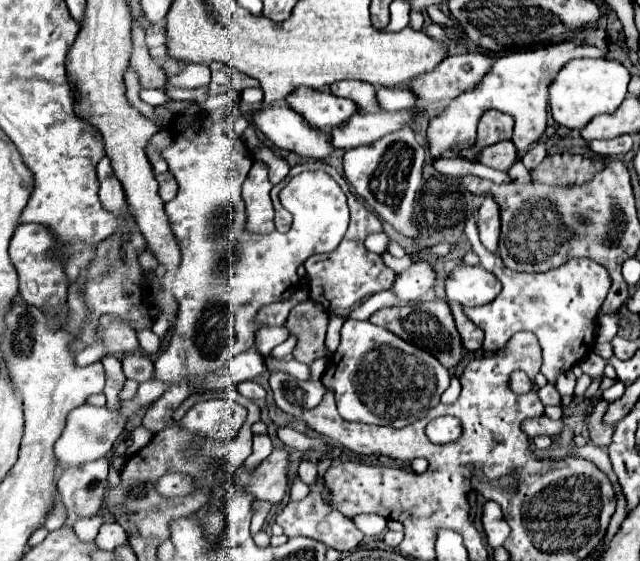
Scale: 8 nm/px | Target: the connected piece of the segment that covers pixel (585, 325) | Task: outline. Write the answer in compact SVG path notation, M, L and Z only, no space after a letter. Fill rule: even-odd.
M474 217L466 223L466 237L472 243L474 253L480 257L480 265L486 271L492 271L502 283L502 291L492 303L482 307L462 306L468 318L484 331L484 349L502 349L504 343L518 331L534 333L542 347L542 375L554 385L558 375L580 363L594 343L596 317L612 283L608 271L592 259L572 259L546 273L518 273L504 267L498 255L482 249ZM582 345L588 345L588 351L582 351Z

